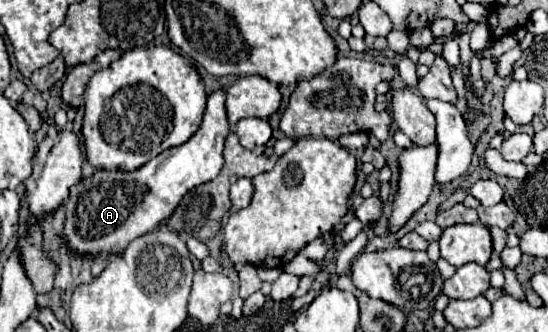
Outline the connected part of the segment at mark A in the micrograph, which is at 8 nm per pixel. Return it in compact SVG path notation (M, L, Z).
M224 90L212 92L198 132L188 142L172 150L164 150L142 168L132 172L96 170L94 176L80 180L70 190L70 198L64 202L66 222L62 236L70 250L82 254L120 254L134 238L160 226L188 190L216 178L224 166L222 148L230 134L224 100Z

